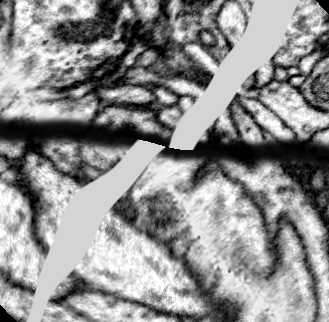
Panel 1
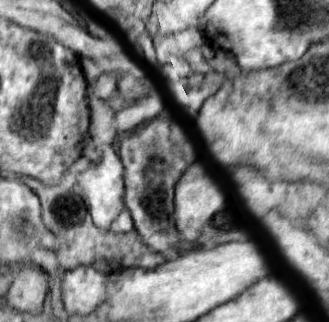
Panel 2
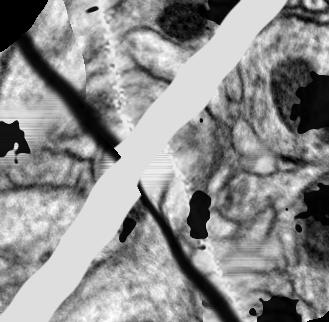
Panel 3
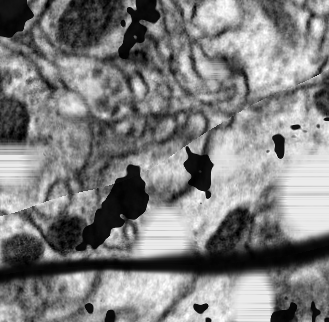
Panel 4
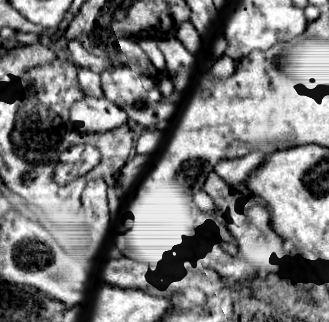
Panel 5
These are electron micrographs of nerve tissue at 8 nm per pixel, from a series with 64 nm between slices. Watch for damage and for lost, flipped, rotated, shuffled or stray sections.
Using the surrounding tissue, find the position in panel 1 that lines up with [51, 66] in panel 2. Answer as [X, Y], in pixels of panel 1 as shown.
[112, 19]

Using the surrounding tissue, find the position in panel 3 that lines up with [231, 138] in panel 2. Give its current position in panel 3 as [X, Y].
[159, 268]

